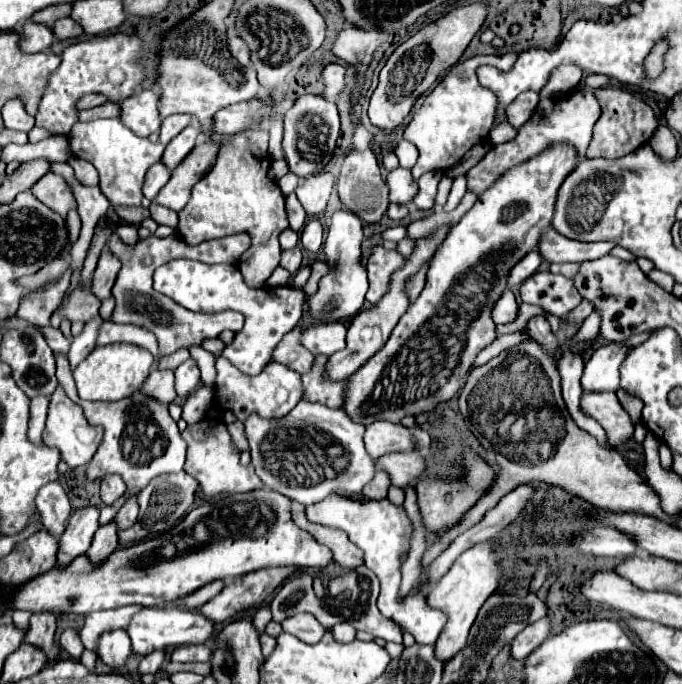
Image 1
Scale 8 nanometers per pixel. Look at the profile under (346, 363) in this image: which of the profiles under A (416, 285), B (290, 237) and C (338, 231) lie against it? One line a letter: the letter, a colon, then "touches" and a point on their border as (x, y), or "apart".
A: touches (408, 279)
B: apart
C: touches (358, 312)

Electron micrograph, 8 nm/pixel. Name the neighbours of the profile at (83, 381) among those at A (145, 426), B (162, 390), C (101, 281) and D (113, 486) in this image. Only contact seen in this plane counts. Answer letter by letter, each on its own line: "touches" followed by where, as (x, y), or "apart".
A: touches (107, 401)
B: touches (145, 379)
C: apart
D: apart

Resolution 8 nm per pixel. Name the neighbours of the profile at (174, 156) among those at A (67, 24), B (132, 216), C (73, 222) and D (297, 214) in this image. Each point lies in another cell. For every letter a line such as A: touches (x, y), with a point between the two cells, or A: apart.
A: apart
B: apart
C: apart
D: apart

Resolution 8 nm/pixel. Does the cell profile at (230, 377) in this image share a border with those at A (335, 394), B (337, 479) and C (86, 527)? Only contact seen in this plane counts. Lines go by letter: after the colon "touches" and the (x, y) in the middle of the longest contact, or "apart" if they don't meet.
A: touches (302, 385)
B: touches (272, 417)
C: apart

